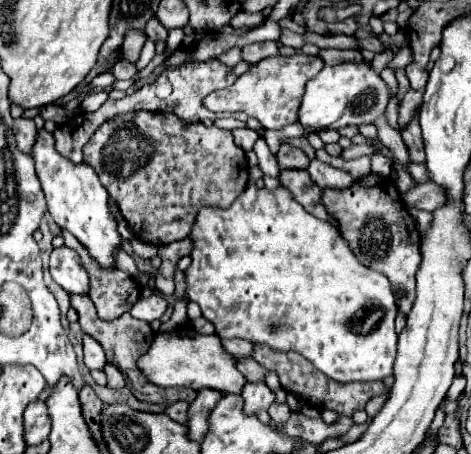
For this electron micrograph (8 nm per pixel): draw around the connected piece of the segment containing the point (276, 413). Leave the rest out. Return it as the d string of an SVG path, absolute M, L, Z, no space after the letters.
M274 402L272 408L268 410L268 414L270 414L270 418L272 418L274 422L284 424L284 422L290 418L290 408L288 408L286 404L278 404L278 402Z

